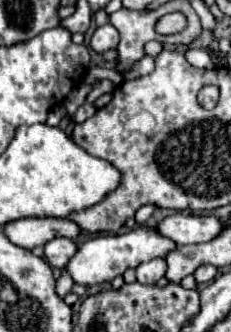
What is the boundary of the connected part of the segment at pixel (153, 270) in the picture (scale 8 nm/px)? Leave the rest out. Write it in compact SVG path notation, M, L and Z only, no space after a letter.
M154 258L136 268L136 280L140 284L154 286L154 284L158 284L160 278L164 278L164 274L166 274L166 262L162 258Z

